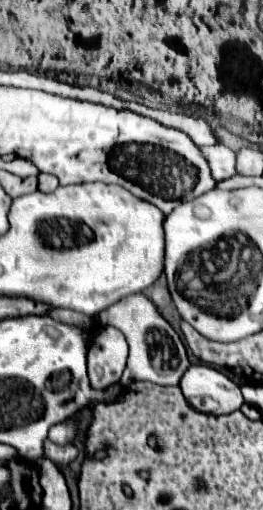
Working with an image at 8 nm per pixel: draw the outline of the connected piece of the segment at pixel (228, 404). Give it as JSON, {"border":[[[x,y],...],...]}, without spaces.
{"border":[[[192,373],[184,375],[180,381],[180,389],[184,395],[186,395],[186,379],[192,379],[190,383],[196,383],[206,391],[212,389],[210,393],[204,393],[202,401],[196,399],[196,403],[190,403],[192,409],[196,409],[196,411],[202,411],[208,415],[226,415],[226,413],[240,409],[240,405],[244,403],[240,387],[224,375],[222,377],[218,377],[218,375],[204,377],[204,375],[192,375]]]}

